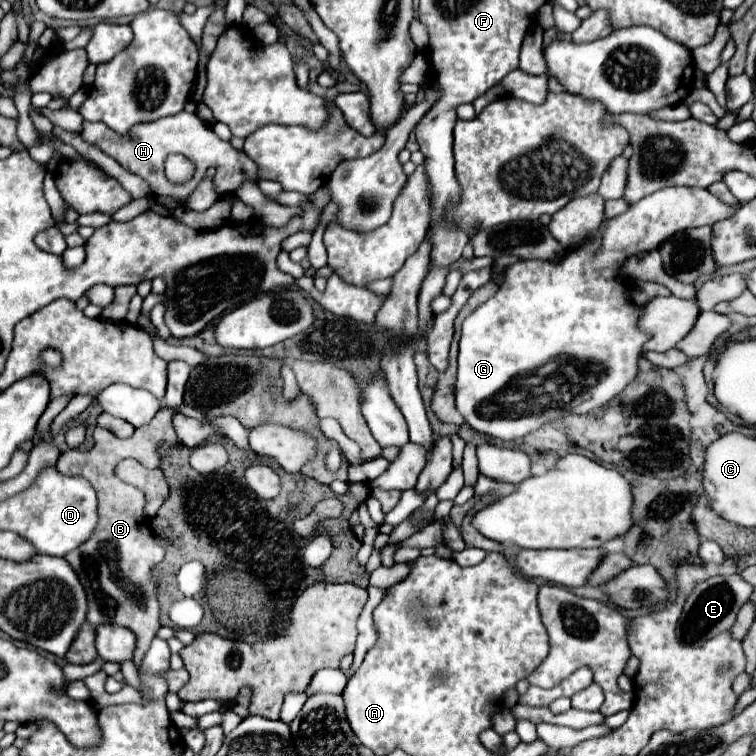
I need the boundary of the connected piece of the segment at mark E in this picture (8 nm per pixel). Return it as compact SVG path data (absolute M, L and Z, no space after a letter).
M712 576L704 582L700 582L688 596L684 612L678 620L678 628L676 628L678 638L688 646L700 646L704 640L730 630L736 620L738 610L750 600L750 594L752 594L752 586L744 586L742 582L734 584L720 576Z

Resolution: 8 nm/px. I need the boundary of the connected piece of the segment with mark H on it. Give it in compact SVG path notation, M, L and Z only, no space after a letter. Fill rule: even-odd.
M178 112L176 116L168 116L164 120L138 124L130 130L128 136L118 136L106 124L100 124L100 122L96 122L96 124L84 122L82 138L90 144L96 144L100 150L104 150L108 156L112 156L128 172L144 178L150 184L152 194L156 198L170 196L180 202L186 200L196 190L196 186L202 182L202 178L206 176L206 170L210 166L216 166L216 176L212 178L212 184L214 184L214 190L218 196L234 194L240 188L240 184L246 180L250 180L254 184L258 184L258 180L260 180L258 168L252 158L248 158L242 150L232 148L230 142L220 140L208 124L204 124L196 114L190 114L190 112ZM174 152L184 154L186 158L190 158L196 164L196 176L184 186L174 186L164 176L164 160L168 154L174 154Z

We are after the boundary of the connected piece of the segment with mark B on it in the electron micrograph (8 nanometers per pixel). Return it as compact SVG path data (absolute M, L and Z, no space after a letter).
M162 408L152 420L152 424L136 428L134 436L130 438L118 438L104 428L96 428L94 446L90 450L66 450L56 462L56 470L60 474L82 476L96 490L100 522L90 540L86 540L80 548L64 556L86 588L90 606L88 622L92 626L120 624L130 628L138 636L138 648L134 652L136 666L142 666L142 658L160 628L160 604L156 598L158 586L154 582L152 570L164 560L170 542L154 536L150 518L144 514L144 494L138 488L118 480L118 476L114 474L114 466L124 458L134 458L145 467L159 468L162 460L160 446L178 444L178 436L172 426L174 414L176 410Z

